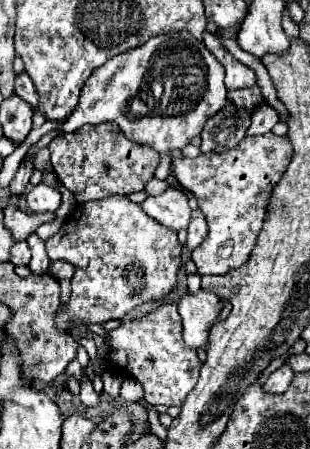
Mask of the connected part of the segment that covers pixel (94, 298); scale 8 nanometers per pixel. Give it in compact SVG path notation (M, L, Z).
M120 194L78 204L62 228L46 240L46 252L50 260L64 260L76 268L70 280L70 300L60 304L56 312L56 328L66 334L76 324L122 320L140 304L166 298L178 284L182 264L182 244L176 232L148 218L140 204Z

